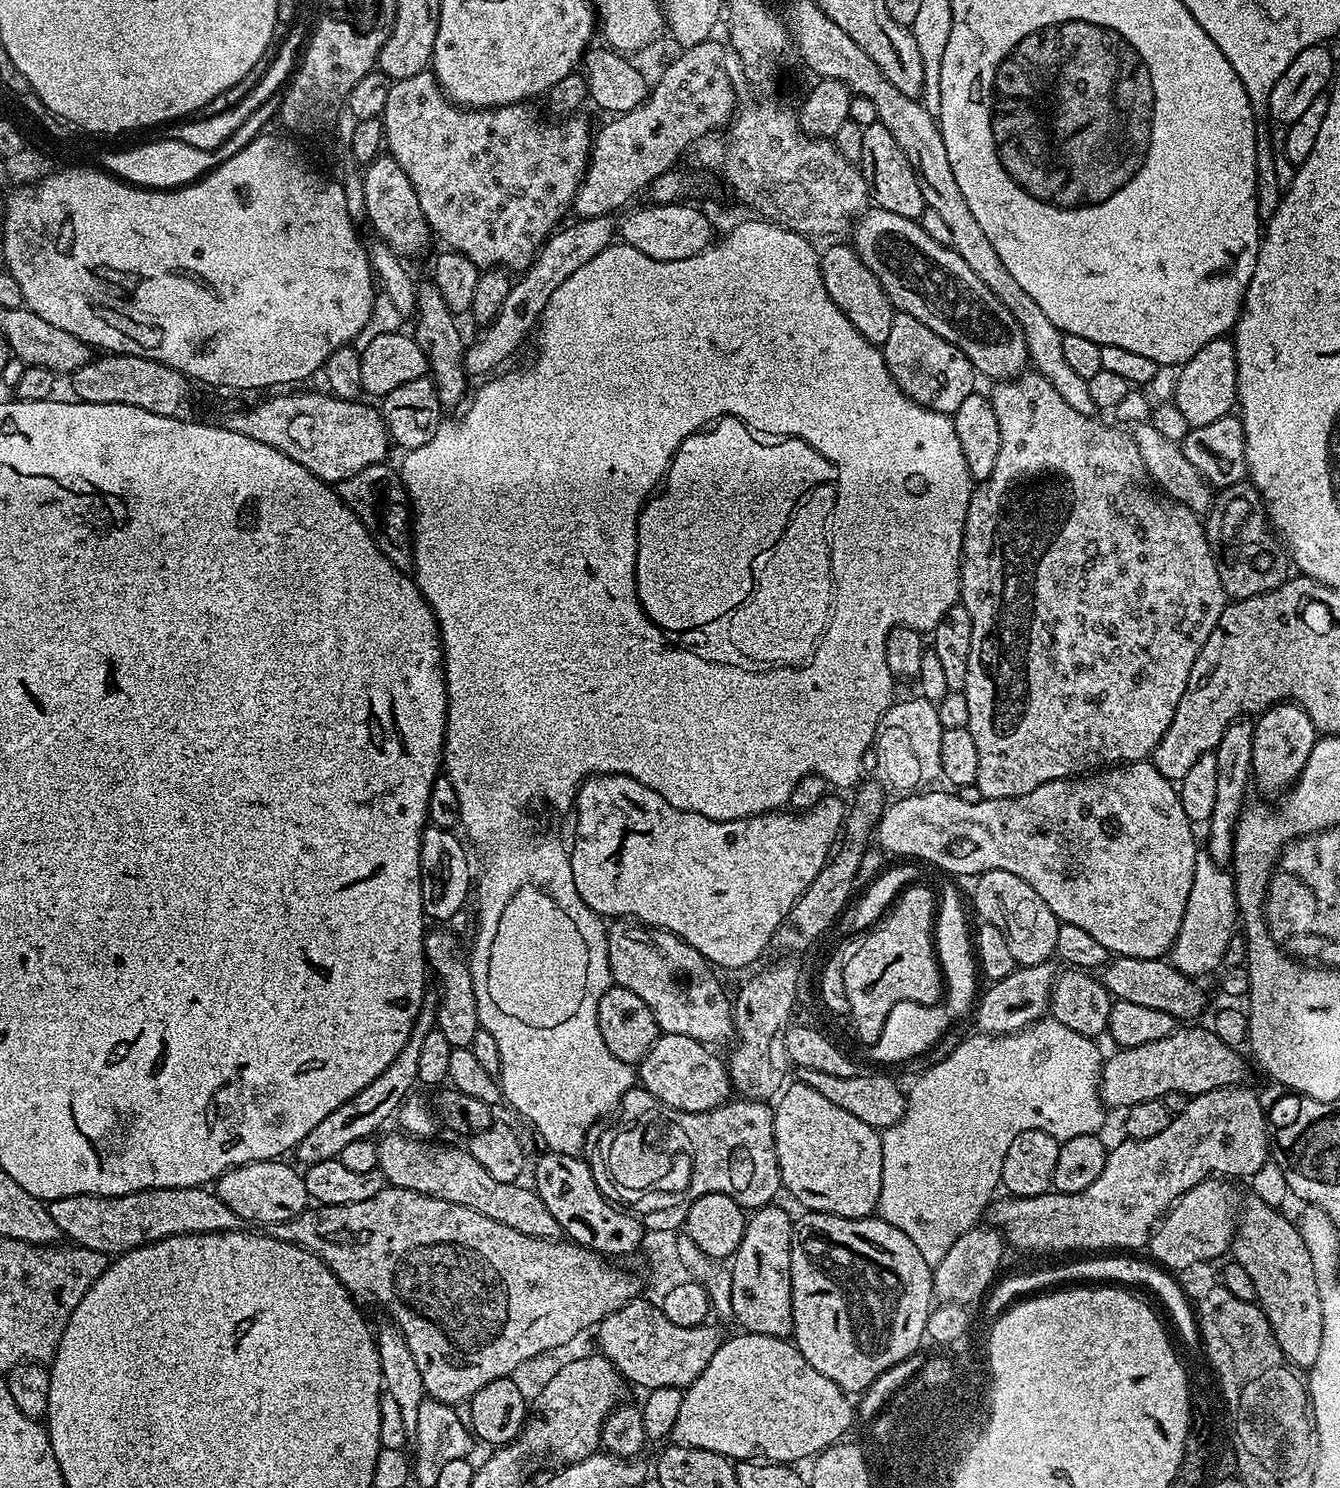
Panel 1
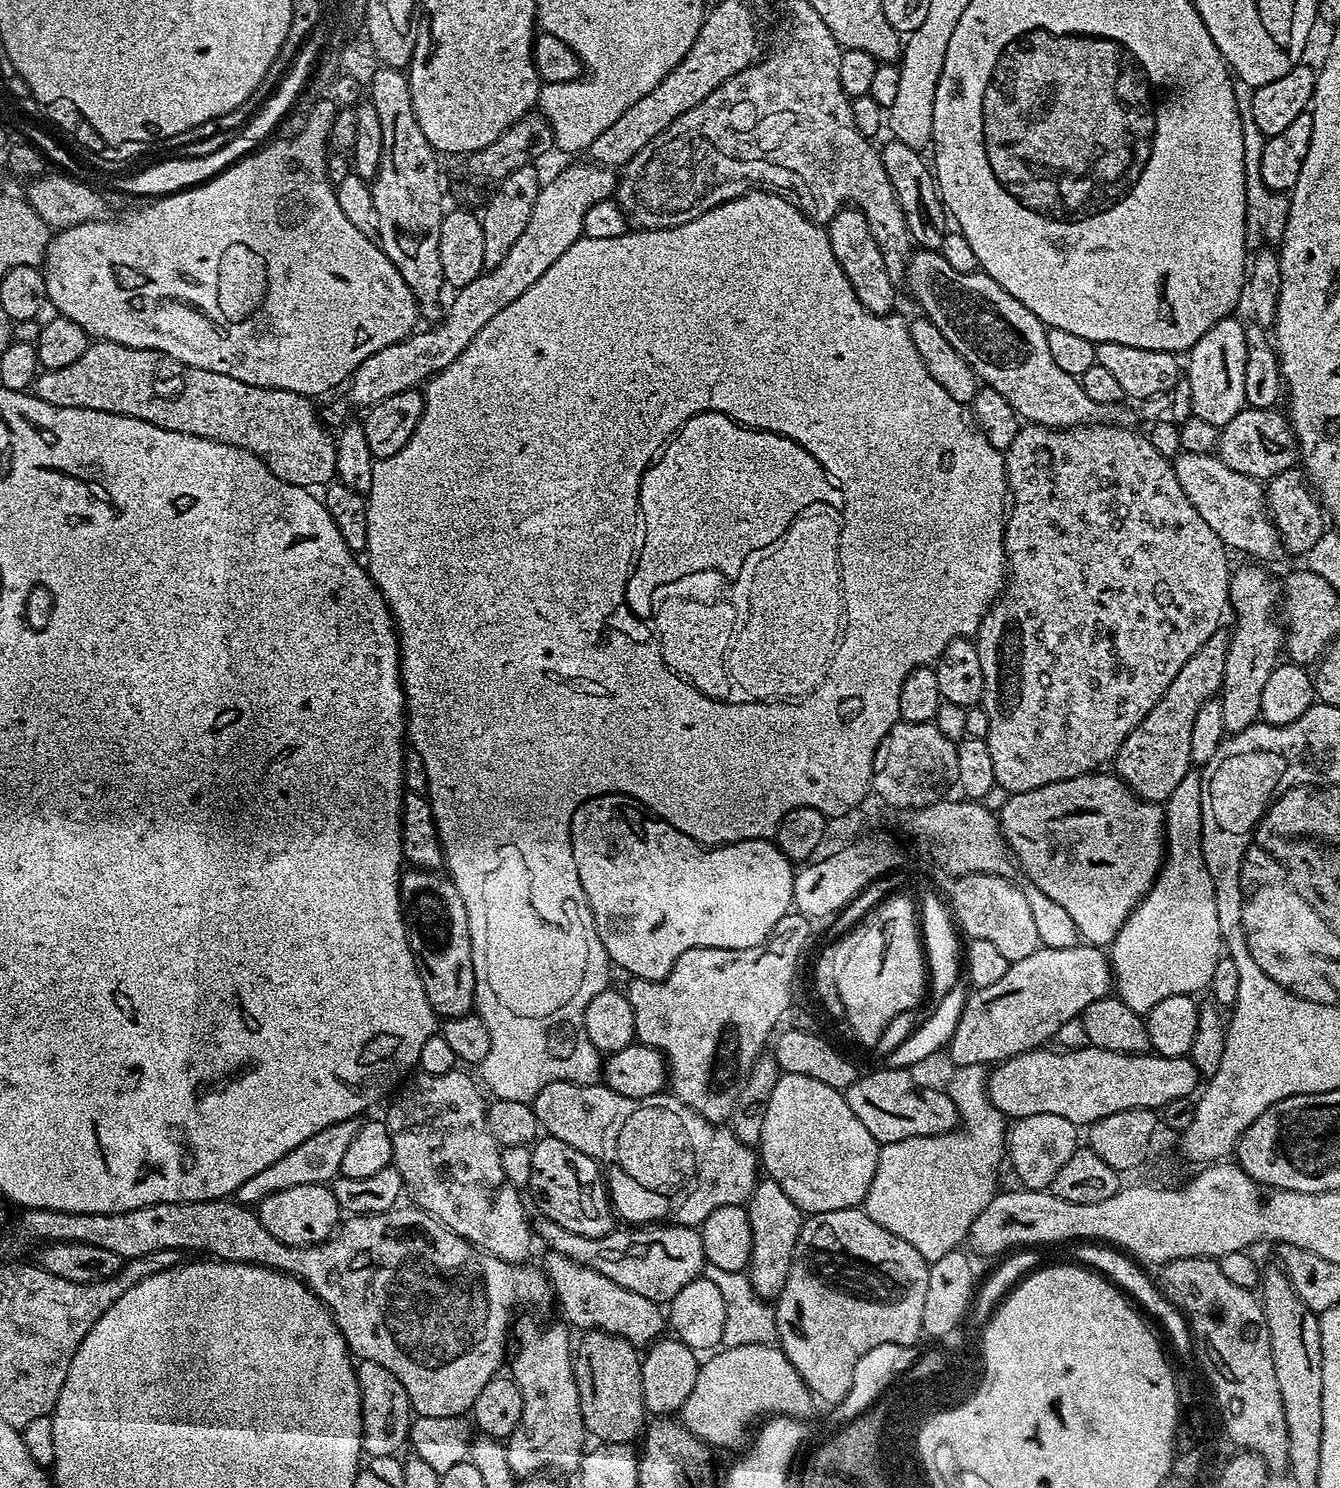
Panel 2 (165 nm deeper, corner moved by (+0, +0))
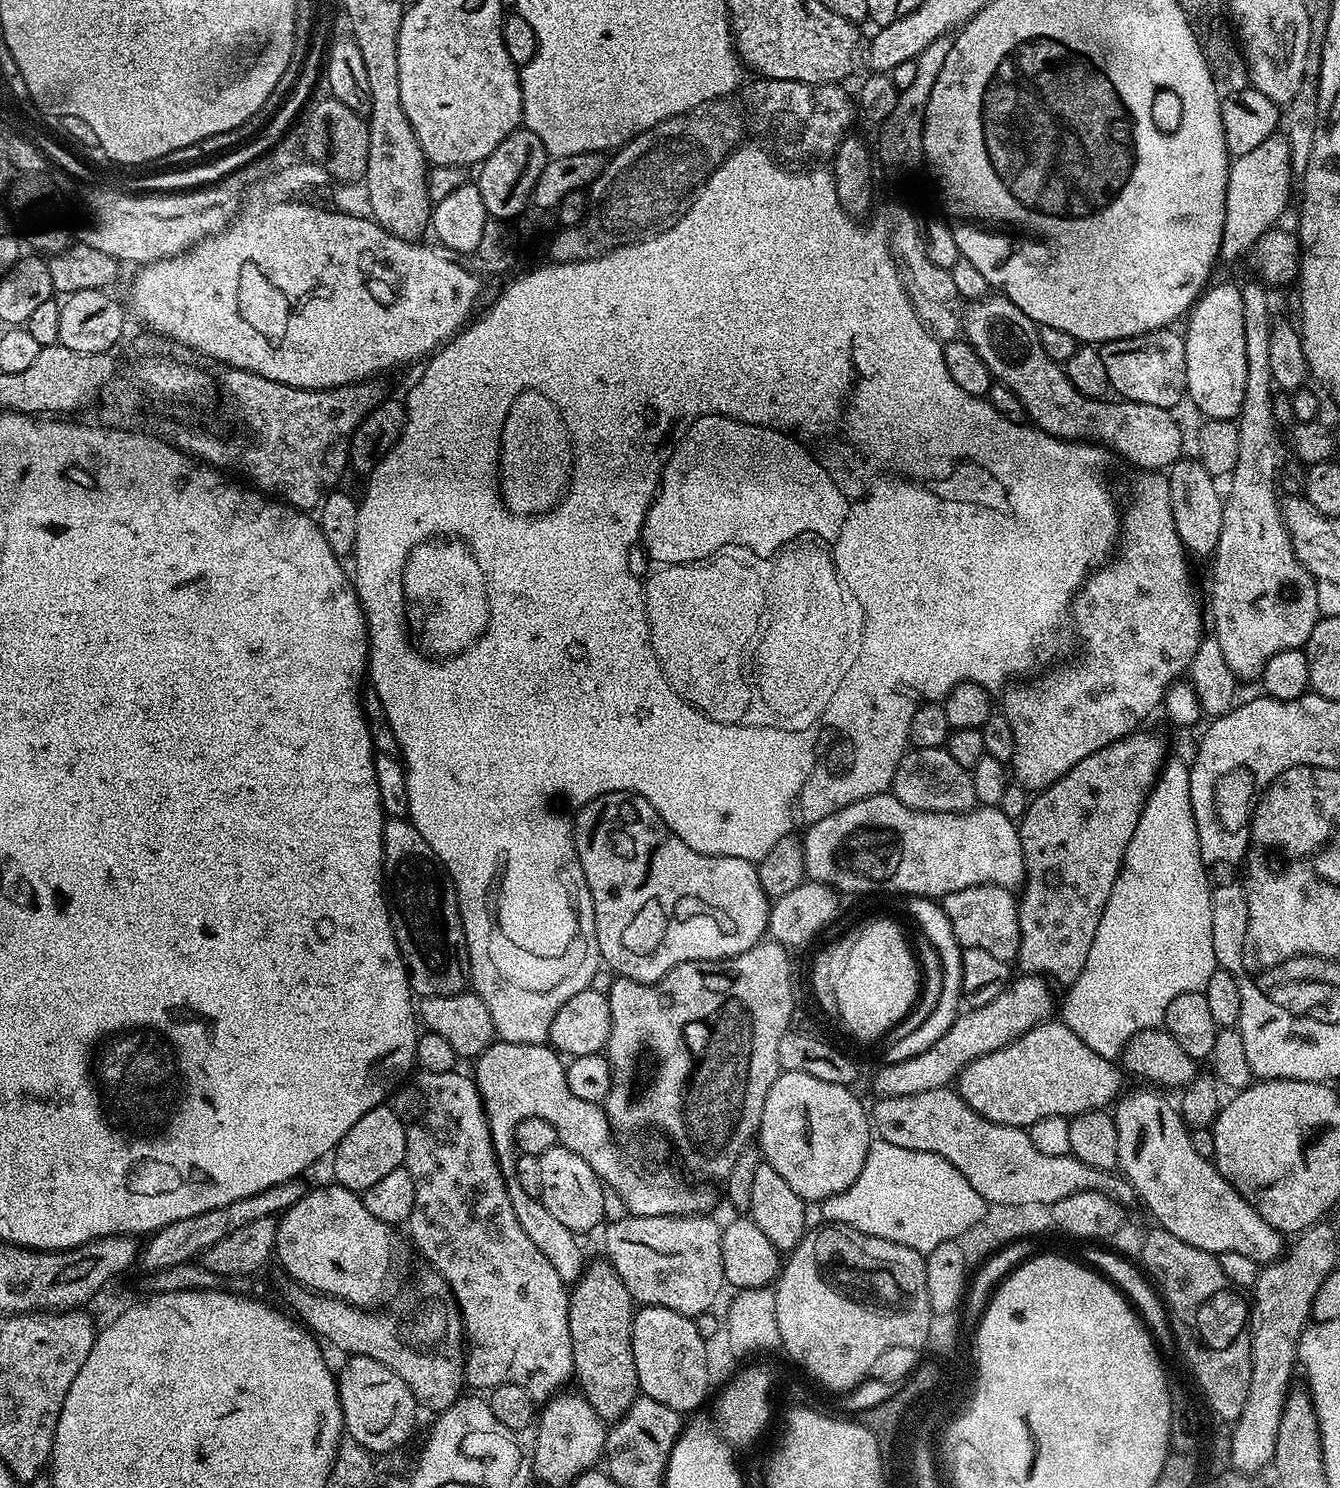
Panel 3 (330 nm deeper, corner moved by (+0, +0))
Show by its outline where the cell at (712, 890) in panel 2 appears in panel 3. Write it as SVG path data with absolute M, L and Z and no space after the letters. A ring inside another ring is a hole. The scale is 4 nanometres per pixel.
M607 792L594 798L575 813L574 835L580 869L586 874L586 886L590 886L590 898L594 906L594 930L598 938L600 958L605 965L613 969L617 977L637 980L639 984L654 984L680 964L695 960L729 960L732 956L741 956L746 950L750 950L765 939L770 898L762 890L762 882L756 873L757 865L751 860L733 856L707 856L698 850L690 850L690 846L686 846L686 842L682 842L682 838L674 835L666 826L666 822L662 822L654 806L650 806L650 802L646 802L646 798L642 798L638 793Z

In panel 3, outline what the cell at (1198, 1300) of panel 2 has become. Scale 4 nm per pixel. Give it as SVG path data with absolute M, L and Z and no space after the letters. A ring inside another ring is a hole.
M1159 1226L1145 1234L1140 1260L1143 1271L1158 1285L1187 1366L1199 1373L1199 1386L1207 1388L1205 1396L1211 1397L1224 1421L1235 1422L1246 1405L1251 1382L1250 1304L1245 1293L1222 1274L1219 1255L1198 1250Z

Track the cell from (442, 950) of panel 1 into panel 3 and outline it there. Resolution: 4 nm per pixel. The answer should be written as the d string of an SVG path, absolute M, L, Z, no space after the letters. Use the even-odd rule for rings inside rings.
M407 818L384 821L384 887L392 933L408 967L413 993L423 998L465 991L470 984L468 943L452 879L430 850L430 842Z

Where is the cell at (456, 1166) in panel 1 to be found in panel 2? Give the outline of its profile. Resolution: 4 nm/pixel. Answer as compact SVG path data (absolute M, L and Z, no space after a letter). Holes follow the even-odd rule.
M547 1218L534 1224L534 1232L548 1243L547 1247L558 1254L566 1254L574 1262L586 1266L590 1270L598 1270L598 1274L606 1274L610 1282L618 1282L618 1286L626 1286L626 1290L634 1290L634 1294L642 1294L642 1298L650 1298L656 1304L667 1305L676 1294L691 1280L703 1273L706 1261L704 1247L699 1231L695 1227L682 1224L664 1224L663 1226L628 1226L625 1232L613 1230L605 1236L583 1236L566 1230L566 1226L558 1226L558 1222Z

